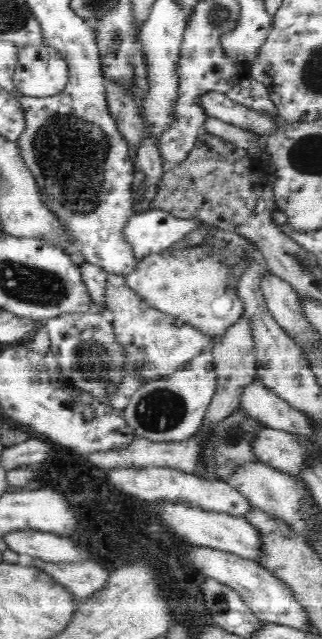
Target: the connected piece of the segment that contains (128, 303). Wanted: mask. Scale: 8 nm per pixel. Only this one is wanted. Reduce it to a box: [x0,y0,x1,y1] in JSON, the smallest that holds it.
[104,271,211,388]

